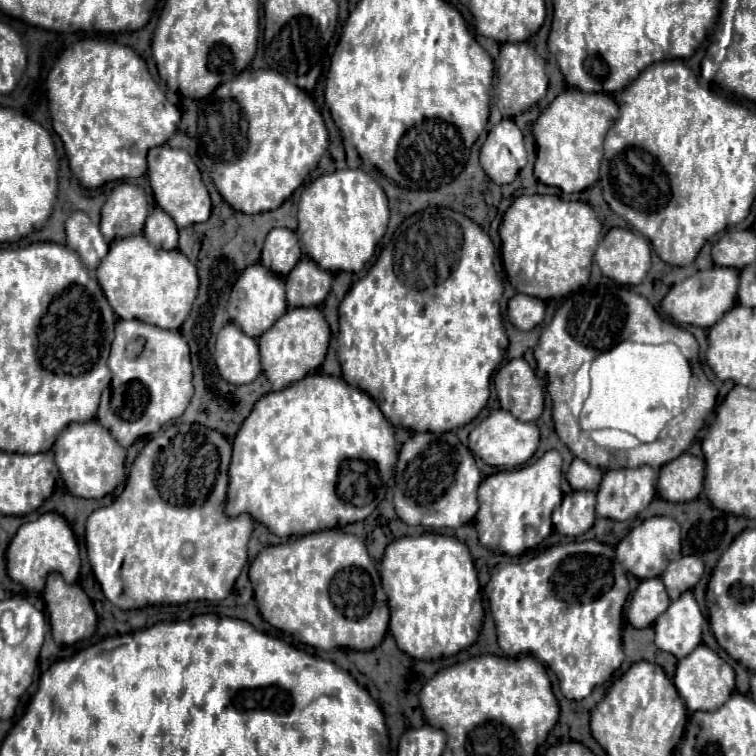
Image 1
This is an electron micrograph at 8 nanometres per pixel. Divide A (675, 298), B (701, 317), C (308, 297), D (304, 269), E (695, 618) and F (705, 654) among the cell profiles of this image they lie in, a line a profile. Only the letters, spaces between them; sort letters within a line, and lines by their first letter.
A B
C D
E
F

